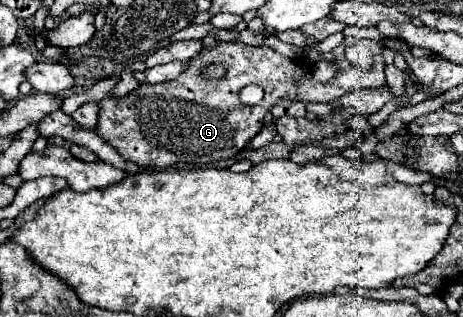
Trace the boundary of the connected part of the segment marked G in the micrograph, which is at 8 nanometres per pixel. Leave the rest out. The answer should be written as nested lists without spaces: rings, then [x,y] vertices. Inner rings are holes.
[[[349,36],[331,52],[319,52],[321,60],[335,62],[339,68],[333,80],[321,84],[313,80],[309,62],[301,62],[299,66],[299,62],[281,56],[267,46],[255,48],[241,42],[215,42],[213,48],[201,48],[201,52],[191,58],[187,74],[173,80],[173,90],[167,88],[167,84],[139,86],[123,100],[113,100],[111,94],[101,100],[97,134],[101,134],[101,138],[119,150],[119,154],[125,154],[129,162],[153,162],[155,166],[171,166],[173,162],[191,164],[193,158],[195,164],[233,158],[233,154],[239,154],[251,142],[251,138],[261,132],[263,118],[283,98],[299,102],[333,102],[357,88],[387,86],[381,48],[383,46],[375,40],[359,40]],[[357,42],[365,44],[375,56],[375,64],[369,72],[357,70],[347,60],[345,50]],[[207,62],[225,62],[229,66],[225,78],[217,82],[201,78],[201,68]],[[249,84],[257,84],[265,90],[265,96],[257,106],[247,106],[239,100],[239,90]]]

